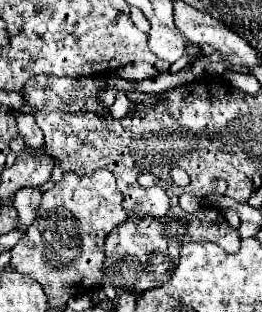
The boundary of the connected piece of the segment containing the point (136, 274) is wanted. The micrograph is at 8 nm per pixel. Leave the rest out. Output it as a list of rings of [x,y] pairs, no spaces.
[[[205,205],[197,213],[187,213],[183,217],[129,217],[123,225],[115,227],[105,241],[105,281],[109,281],[119,293],[131,291],[141,293],[165,285],[177,269],[179,249],[189,241],[211,241],[223,247],[227,253],[237,253],[241,237],[233,229],[221,211]]]

